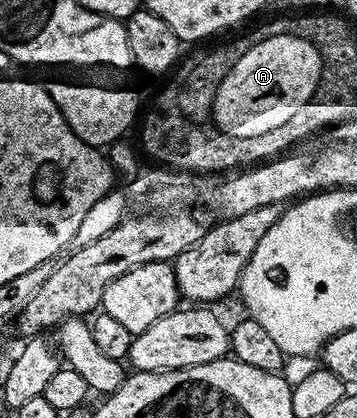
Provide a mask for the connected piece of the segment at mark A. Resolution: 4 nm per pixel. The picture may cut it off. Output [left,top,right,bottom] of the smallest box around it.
[211,34,320,138]

